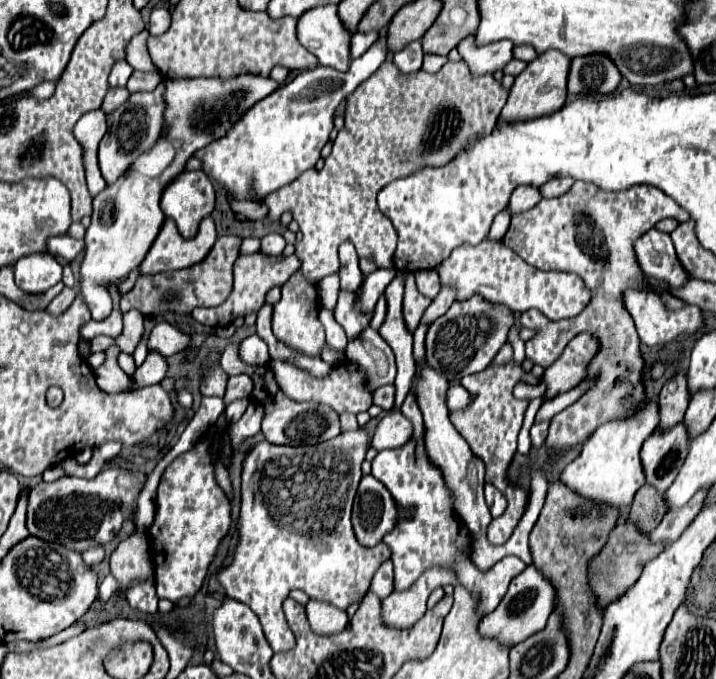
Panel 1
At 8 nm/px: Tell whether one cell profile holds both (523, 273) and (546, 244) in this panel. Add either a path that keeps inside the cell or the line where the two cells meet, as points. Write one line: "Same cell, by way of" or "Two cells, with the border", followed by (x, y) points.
Two cells, with the border (502, 241), (505, 246), (514, 250), (515, 254), (518, 254), (531, 266), (544, 270), (544, 272), (575, 273), (583, 279), (585, 284)

